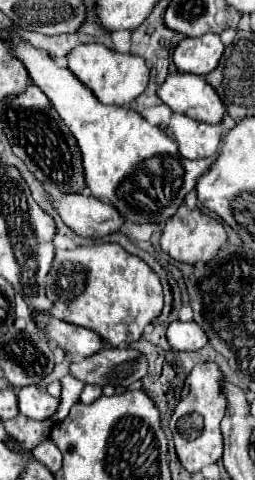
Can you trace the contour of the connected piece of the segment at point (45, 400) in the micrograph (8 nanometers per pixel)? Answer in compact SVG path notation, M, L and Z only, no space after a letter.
M37 386L21 388L17 392L17 400L19 400L19 412L33 420L47 420L59 408L59 398L49 396L45 390Z

